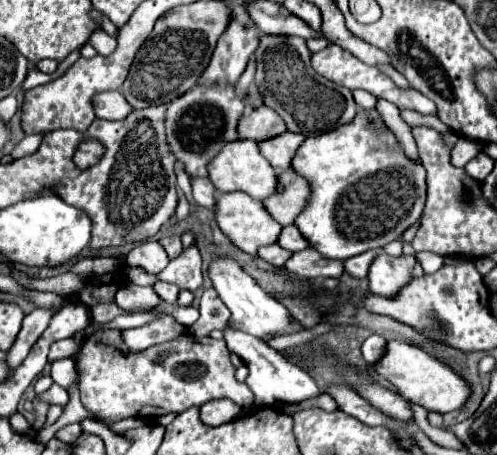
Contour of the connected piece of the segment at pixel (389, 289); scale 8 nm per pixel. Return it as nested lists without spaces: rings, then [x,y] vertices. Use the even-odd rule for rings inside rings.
[[[379,253],[369,269],[369,289],[379,297],[395,297],[411,281],[411,277],[415,277],[415,263],[413,255],[391,257]]]

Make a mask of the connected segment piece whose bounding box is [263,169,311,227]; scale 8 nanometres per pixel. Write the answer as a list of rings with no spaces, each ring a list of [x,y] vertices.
[[[287,169],[281,173],[279,191],[263,201],[263,205],[267,205],[267,211],[273,215],[273,219],[285,227],[295,223],[299,211],[303,211],[309,197],[311,185],[307,185],[307,179],[303,179],[293,169]]]

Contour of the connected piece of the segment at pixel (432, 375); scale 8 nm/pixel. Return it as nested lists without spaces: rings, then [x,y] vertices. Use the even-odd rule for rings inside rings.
[[[399,339],[389,341],[385,355],[373,367],[375,367],[377,373],[387,377],[401,391],[401,395],[407,401],[417,403],[417,405],[425,407],[427,411],[437,411],[437,413],[455,411],[455,409],[463,407],[465,401],[473,393],[473,385],[467,379],[463,379],[459,373],[455,373],[449,365],[431,357],[421,347],[399,341]]]

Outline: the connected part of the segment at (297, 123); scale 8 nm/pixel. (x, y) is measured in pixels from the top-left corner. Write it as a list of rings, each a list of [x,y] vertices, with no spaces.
[[[263,35],[261,45],[255,51],[255,59],[257,59],[255,87],[261,91],[265,105],[283,117],[289,131],[321,135],[343,123],[349,123],[355,117],[357,105],[351,91],[345,87],[339,89],[337,85],[329,83],[327,79],[313,71],[311,53],[305,45],[305,39]]]

